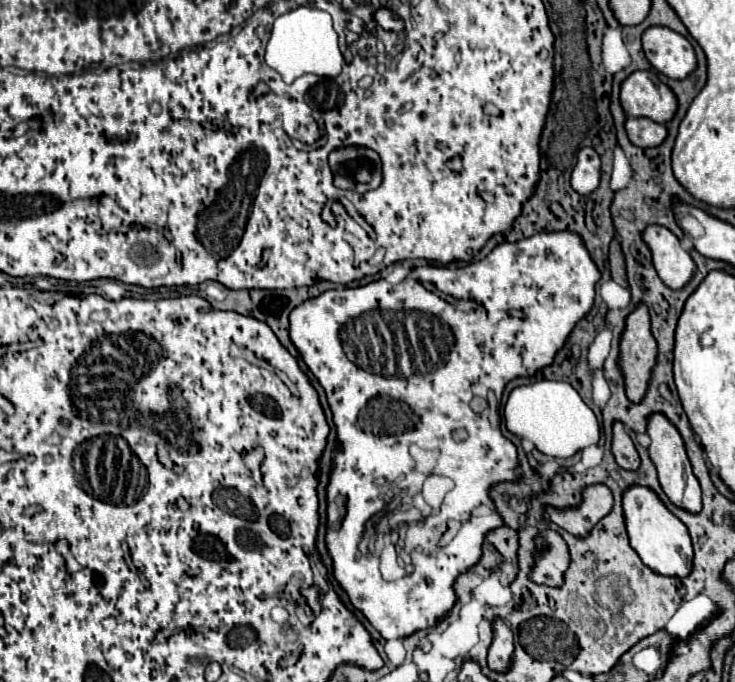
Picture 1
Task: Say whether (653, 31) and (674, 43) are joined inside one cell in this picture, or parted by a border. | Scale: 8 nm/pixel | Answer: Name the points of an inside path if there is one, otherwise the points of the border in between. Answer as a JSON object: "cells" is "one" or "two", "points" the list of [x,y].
{"cells":"one","points":[[665,36]]}

